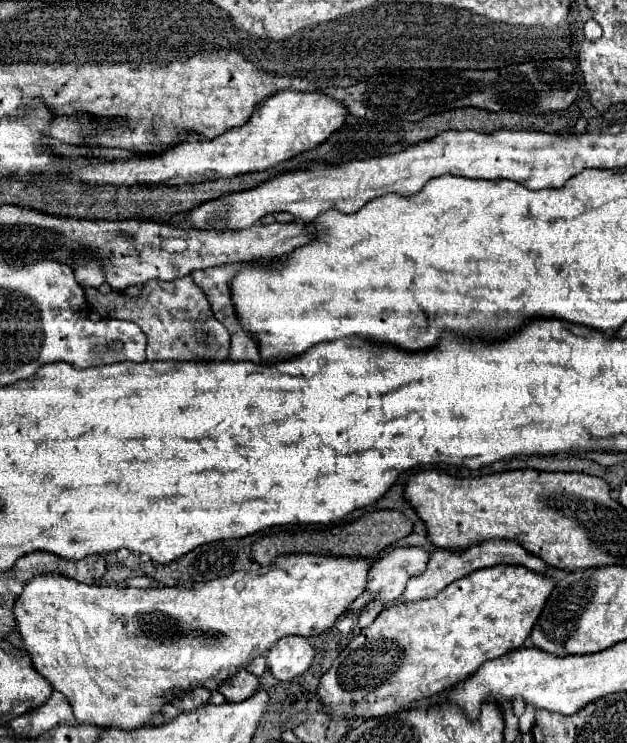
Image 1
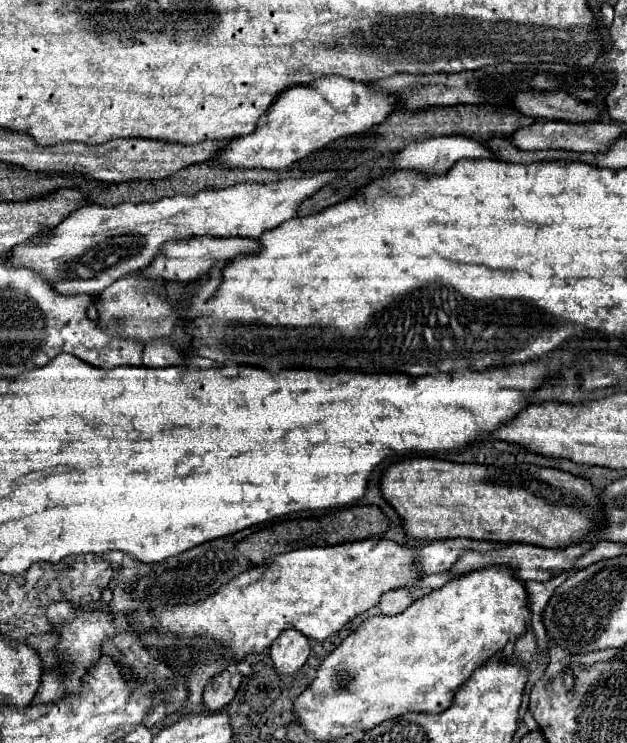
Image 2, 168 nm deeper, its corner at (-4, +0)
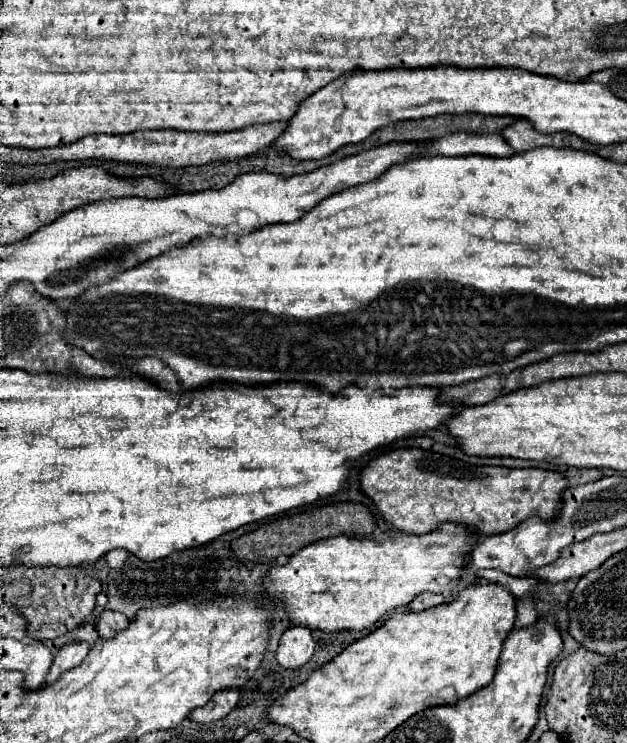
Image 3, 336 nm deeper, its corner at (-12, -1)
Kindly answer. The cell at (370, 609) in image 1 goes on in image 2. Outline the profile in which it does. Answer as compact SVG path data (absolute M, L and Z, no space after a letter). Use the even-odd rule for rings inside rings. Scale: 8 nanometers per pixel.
M404 588L400 590L392 590L392 592L386 592L380 602L378 602L378 612L380 614L400 614L402 610L406 610L410 604L414 602L412 594Z

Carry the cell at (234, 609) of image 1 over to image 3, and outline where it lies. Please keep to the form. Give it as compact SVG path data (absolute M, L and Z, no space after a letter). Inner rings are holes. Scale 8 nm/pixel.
M444 523L436 531L426 535L402 535L400 539L368 539L368 537L332 537L316 541L296 555L282 567L272 567L264 585L268 591L276 593L286 607L286 613L292 625L304 625L310 629L322 629L326 633L344 631L344 629L368 629L374 623L382 621L386 613L396 607L408 605L416 595L424 591L450 595L456 583L462 579L464 563L472 547L478 543L478 537L472 529L458 523Z

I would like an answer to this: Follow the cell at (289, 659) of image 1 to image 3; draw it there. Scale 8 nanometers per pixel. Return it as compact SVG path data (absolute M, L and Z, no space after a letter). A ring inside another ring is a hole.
M294 625L282 633L276 659L284 669L298 669L312 657L312 653L314 653L312 631L308 627Z

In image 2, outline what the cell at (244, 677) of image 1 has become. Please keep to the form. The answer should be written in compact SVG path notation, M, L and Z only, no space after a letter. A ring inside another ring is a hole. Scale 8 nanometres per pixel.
M224 670L216 674L204 690L204 704L208 706L208 710L220 712L222 708L226 708L236 696L240 682L242 682L242 674L236 670Z

